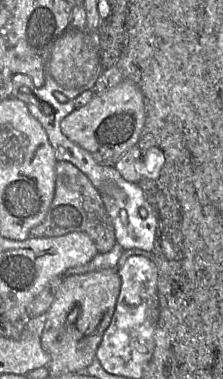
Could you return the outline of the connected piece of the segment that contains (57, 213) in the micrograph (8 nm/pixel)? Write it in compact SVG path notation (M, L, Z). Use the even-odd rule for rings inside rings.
M57 161L54 197L43 221L30 230L30 237L58 237L72 232L86 233L94 242L98 253L107 253L116 244L114 227L102 194L75 165L68 161Z

